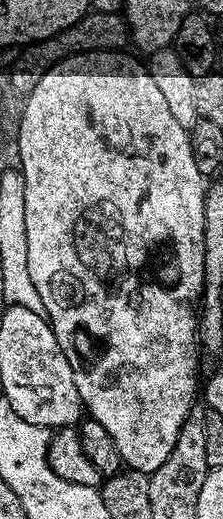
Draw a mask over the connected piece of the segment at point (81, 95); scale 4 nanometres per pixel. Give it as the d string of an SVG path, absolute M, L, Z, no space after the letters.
M98 51L74 57L61 62L59 67L50 69L47 75L43 75L43 79L39 79L39 83L35 83L35 87L24 98L21 106L21 122L19 123L19 155L21 159L19 168L25 180L23 203L25 204L25 222L27 223L27 271L31 275L31 283L35 283L35 291L39 291L39 299L43 299L44 316L53 329L55 339L59 339L59 347L63 351L63 355L67 355L67 363L71 363L71 371L75 375L75 387L81 396L84 412L92 420L103 423L103 428L111 434L111 439L115 439L115 447L119 447L122 462L132 472L148 475L155 472L159 467L163 467L163 463L167 463L167 455L171 455L171 447L175 447L175 439L179 439L183 419L187 419L187 415L195 403L196 397L193 396L196 393L198 396L199 393L197 322L201 291L204 287L204 195L207 179L199 171L199 167L195 167L195 155L191 155L191 143L187 130L179 127L179 122L172 117L171 110L167 107L166 101L163 100L163 95L148 68L144 64L136 65L129 57L121 56L125 55L118 55L113 51Z

